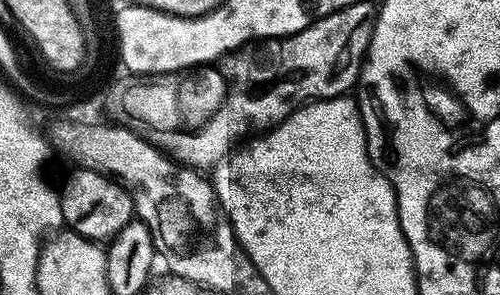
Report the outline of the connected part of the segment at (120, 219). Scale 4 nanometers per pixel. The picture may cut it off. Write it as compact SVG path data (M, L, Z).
M85 167L72 169L64 188L59 188L60 208L64 218L63 226L67 230L95 241L110 241L125 227L133 222L134 208L132 198L126 193L121 183L108 175L94 173Z

